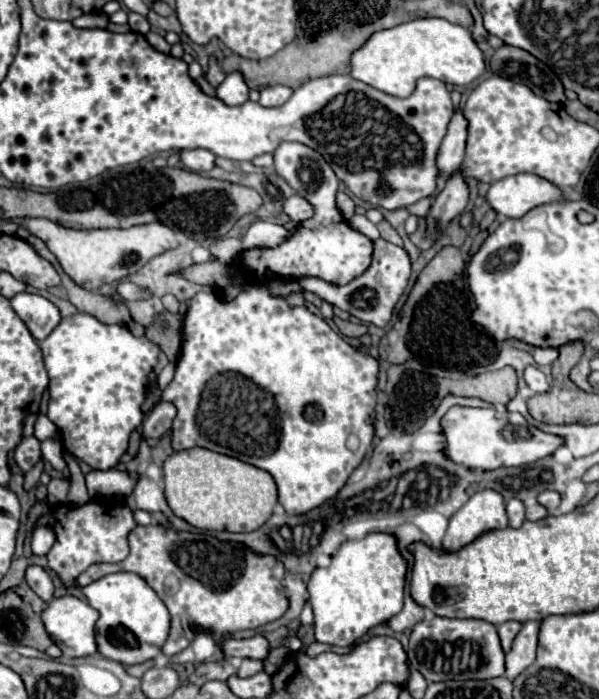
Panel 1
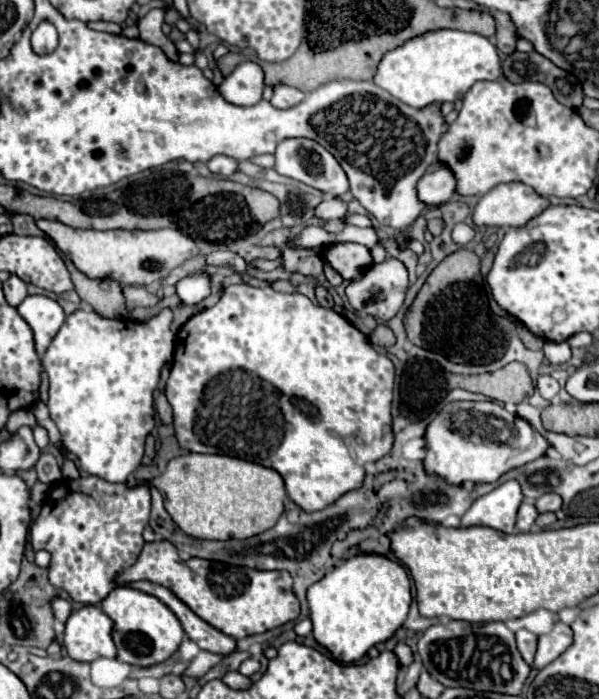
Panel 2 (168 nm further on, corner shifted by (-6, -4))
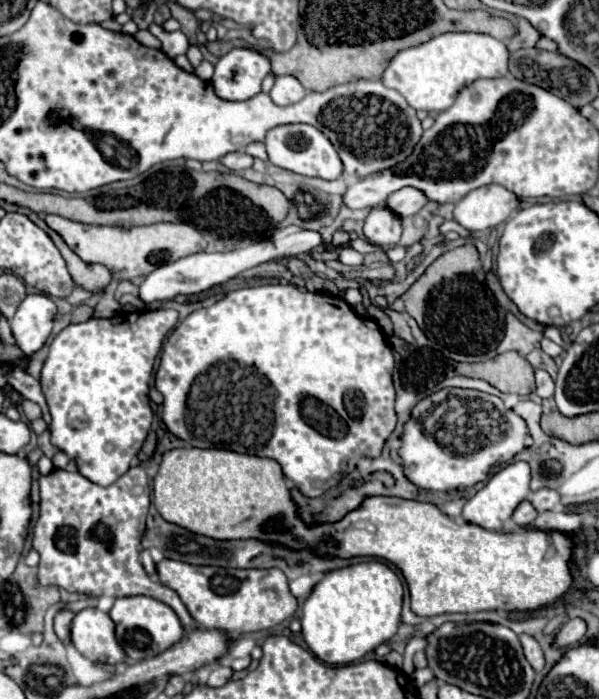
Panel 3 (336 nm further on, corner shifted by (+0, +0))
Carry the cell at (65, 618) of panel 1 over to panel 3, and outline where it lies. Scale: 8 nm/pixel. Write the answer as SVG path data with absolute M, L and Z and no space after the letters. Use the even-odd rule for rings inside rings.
M88 607L74 615L70 639L74 647L90 661L116 665L126 659L114 635L114 623L108 613Z

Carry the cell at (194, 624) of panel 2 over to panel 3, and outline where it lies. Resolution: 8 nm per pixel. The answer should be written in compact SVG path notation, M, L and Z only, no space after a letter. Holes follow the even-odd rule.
M130 467L116 483L102 487L78 471L54 469L40 477L40 517L34 525L32 547L40 553L38 581L88 597L148 595L174 609L188 629L194 619L178 593L150 577L138 555L150 507L148 475L142 467Z

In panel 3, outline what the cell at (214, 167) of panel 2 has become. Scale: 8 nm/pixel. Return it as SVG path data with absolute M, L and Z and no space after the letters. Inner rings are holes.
M234 151L234 153L228 153L228 155L224 155L222 159L220 159L220 163L226 167L226 169L230 169L230 171L244 171L244 169L248 169L250 165L252 165L252 157L250 155L246 155L246 153L242 153L242 151Z

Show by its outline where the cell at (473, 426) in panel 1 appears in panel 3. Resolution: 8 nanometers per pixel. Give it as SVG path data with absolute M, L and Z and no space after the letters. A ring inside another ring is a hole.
M442 389L430 397L418 401L412 409L412 417L404 425L400 457L406 477L428 491L448 491L450 487L472 487L486 481L494 467L510 463L526 447L528 429L512 409L504 407L500 397L472 391L472 389Z

